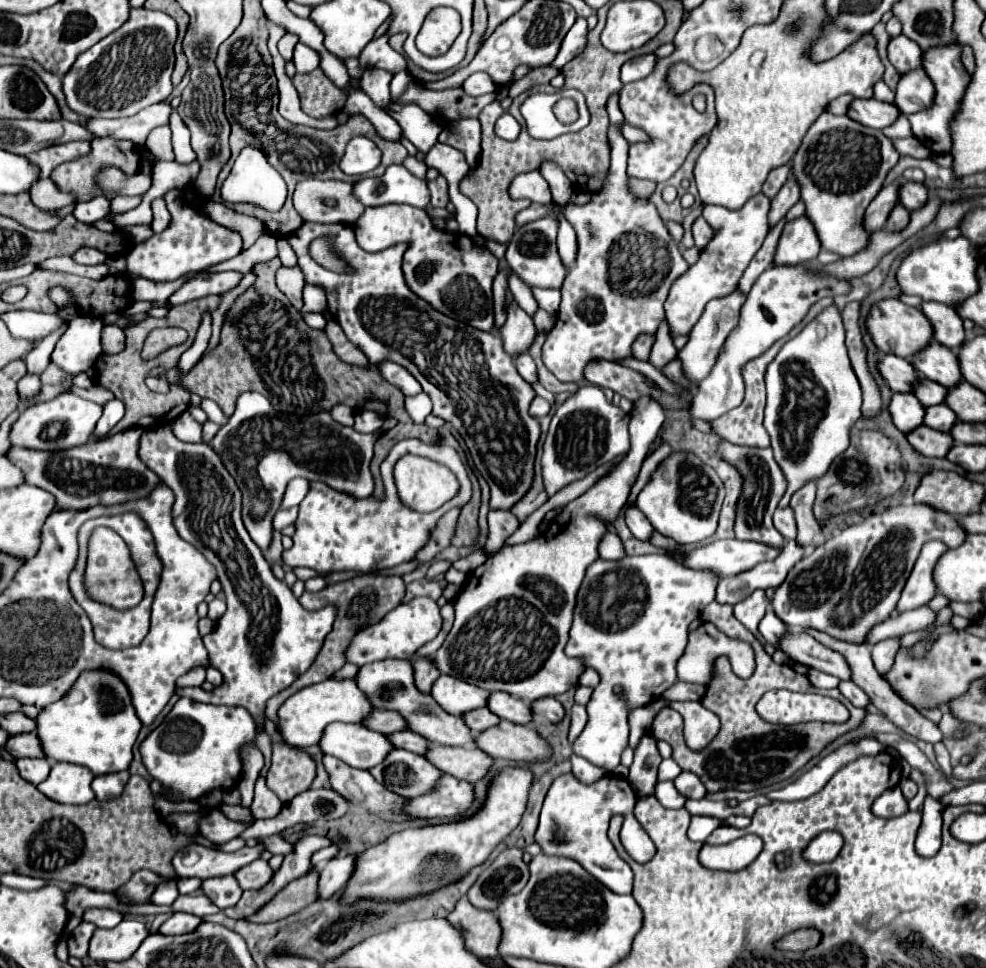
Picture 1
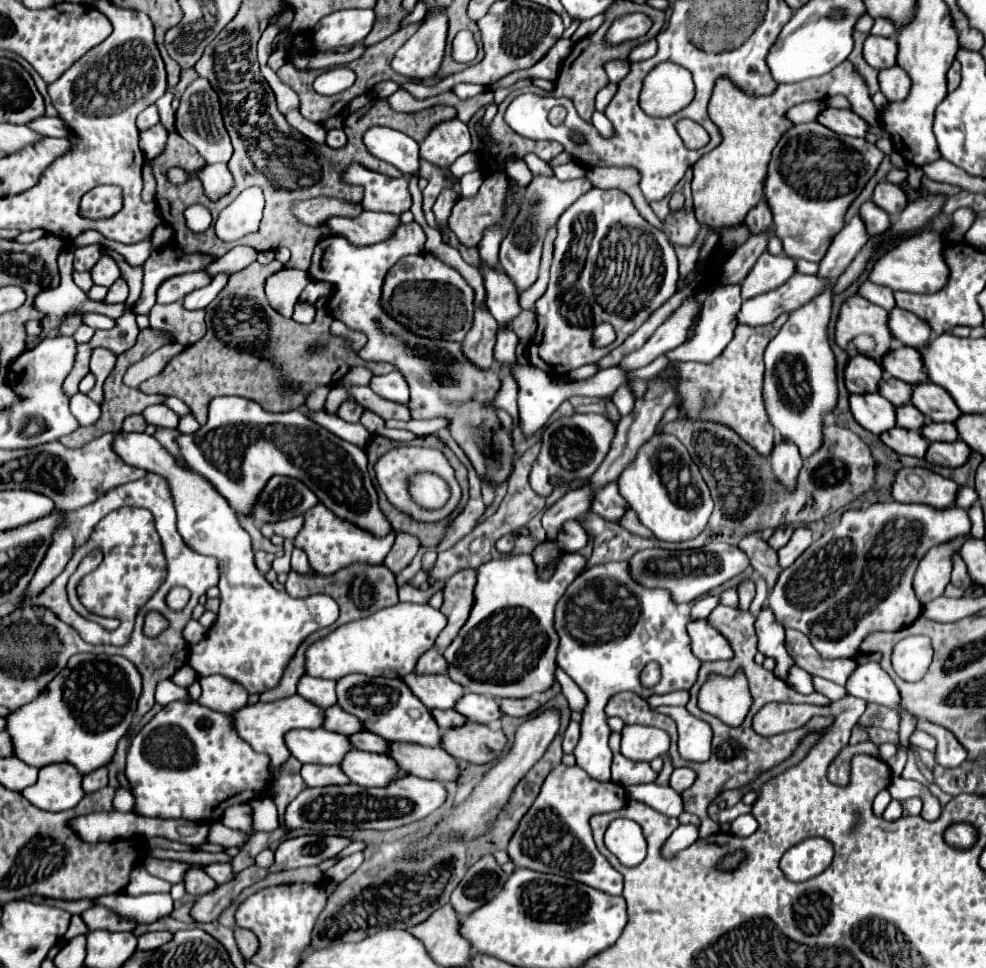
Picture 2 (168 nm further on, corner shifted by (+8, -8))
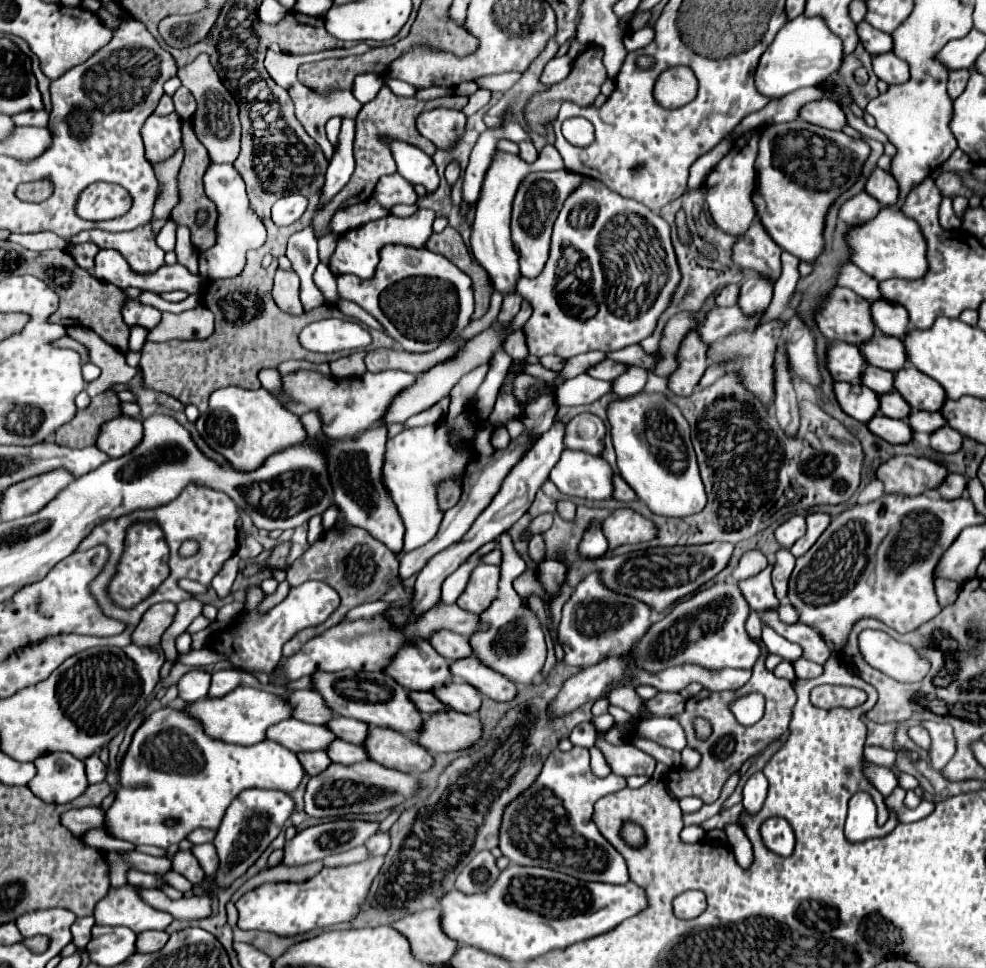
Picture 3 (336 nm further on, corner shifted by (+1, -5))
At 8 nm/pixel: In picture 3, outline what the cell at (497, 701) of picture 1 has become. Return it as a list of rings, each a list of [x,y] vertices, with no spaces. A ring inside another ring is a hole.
[[[448,681],[446,685],[438,685],[432,691],[444,705],[460,713],[476,713],[482,703],[480,693],[464,681]]]

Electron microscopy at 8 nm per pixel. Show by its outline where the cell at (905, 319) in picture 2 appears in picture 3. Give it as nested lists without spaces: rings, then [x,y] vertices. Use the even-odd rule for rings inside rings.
[[[878,299],[870,305],[870,317],[878,331],[892,337],[904,337],[908,331],[908,319],[906,309],[902,305],[894,305],[886,299]]]

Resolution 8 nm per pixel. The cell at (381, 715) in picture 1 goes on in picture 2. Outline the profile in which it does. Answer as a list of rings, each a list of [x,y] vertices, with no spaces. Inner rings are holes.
[[[337,704],[325,710],[323,728],[325,728],[325,730],[331,730],[331,732],[345,734],[345,736],[353,736],[353,734],[365,730],[359,718],[355,718],[355,716],[347,714],[347,712],[343,712],[343,708],[339,708]]]

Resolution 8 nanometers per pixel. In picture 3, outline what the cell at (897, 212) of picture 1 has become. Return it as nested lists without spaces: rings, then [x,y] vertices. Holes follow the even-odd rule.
[[[862,191],[842,203],[838,211],[838,219],[848,225],[862,225],[862,221],[868,221],[870,217],[874,217],[878,209],[880,209],[878,201],[874,201],[874,197]]]

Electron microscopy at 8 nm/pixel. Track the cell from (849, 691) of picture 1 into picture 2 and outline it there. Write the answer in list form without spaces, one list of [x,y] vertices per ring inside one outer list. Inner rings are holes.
[[[813,676],[813,686],[815,686],[815,690],[817,690],[819,694],[825,694],[831,702],[841,700],[841,698],[847,696],[845,686],[837,686],[837,684],[827,682],[827,680],[823,680],[823,678],[815,678],[815,676]]]

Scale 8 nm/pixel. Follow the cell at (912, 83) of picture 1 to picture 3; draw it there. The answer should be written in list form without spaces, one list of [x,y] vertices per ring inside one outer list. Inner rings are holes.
[[[892,51],[872,57],[872,69],[874,69],[876,77],[882,79],[882,81],[886,81],[888,85],[906,83],[910,79],[908,63],[902,61],[900,57],[896,57]]]

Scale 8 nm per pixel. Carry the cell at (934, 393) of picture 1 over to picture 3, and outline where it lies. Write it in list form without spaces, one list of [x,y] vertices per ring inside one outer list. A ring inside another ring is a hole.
[[[864,365],[866,369],[862,371],[864,375],[860,377],[860,381],[864,385],[868,385],[872,391],[876,393],[886,393],[886,391],[892,391],[894,389],[894,375],[888,373],[888,371],[882,371],[882,369],[876,369],[876,367],[870,367],[870,365]]]

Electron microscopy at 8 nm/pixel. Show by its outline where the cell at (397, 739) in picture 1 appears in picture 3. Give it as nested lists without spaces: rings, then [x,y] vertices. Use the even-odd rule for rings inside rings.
[[[332,717],[326,727],[330,731],[334,731],[334,735],[342,741],[348,741],[348,743],[356,743],[356,745],[362,745],[362,741],[366,739],[366,725],[362,721],[356,721],[356,719],[346,719],[346,717]]]

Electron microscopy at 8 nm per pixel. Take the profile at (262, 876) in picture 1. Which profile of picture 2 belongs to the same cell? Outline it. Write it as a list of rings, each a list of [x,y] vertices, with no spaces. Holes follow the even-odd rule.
[[[209,864],[209,866],[205,868],[205,872],[207,872],[217,884],[227,884],[227,882],[235,880],[235,876],[237,876],[237,872],[233,870],[231,864]]]

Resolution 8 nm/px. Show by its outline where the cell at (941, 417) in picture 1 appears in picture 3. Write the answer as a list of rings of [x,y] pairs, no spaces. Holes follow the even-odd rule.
[[[888,391],[884,395],[878,395],[880,401],[880,413],[892,419],[904,419],[910,415],[910,407],[906,405],[906,401],[902,401],[902,397],[898,397],[896,391]]]

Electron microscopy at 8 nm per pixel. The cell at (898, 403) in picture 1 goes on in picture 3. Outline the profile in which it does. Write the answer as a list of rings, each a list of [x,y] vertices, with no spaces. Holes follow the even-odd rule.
[[[834,383],[834,393],[842,411],[862,423],[870,421],[870,417],[878,413],[876,393],[860,383]]]

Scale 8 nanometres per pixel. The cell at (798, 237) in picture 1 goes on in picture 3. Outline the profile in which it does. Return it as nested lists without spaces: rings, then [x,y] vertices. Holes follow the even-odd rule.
[[[748,273],[738,293],[738,307],[748,317],[766,311],[772,301],[772,289],[774,285],[770,285],[770,281],[758,277],[758,273]]]

